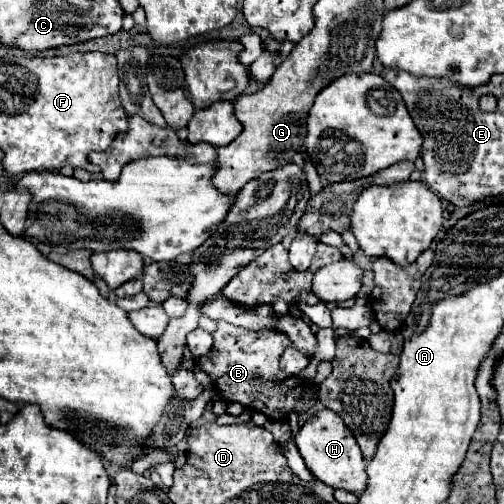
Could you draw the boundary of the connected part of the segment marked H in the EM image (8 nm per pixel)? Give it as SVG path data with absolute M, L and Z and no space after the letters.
M319 410L315 412L299 430L299 434L295 436L295 444L305 460L305 466L309 468L309 472L321 480L323 484L353 494L361 494L367 486L367 472L365 472L365 460L363 454L357 446L357 440L353 438L353 434L349 432L349 428L343 424L343 420L333 412L333 410Z

